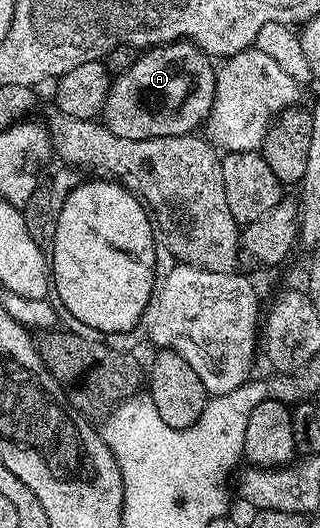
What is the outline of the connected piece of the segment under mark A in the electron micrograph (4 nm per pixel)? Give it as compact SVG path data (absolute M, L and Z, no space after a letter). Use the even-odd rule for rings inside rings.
M189 41L164 43L143 50L130 69L111 82L104 125L116 137L147 139L197 132L214 107L216 67L211 56Z

